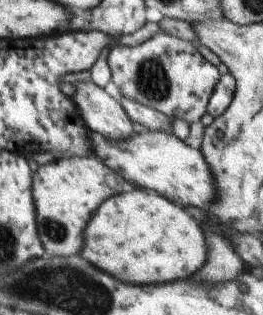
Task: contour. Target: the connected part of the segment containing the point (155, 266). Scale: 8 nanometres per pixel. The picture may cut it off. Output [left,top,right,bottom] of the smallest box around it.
[80,187,206,284]

